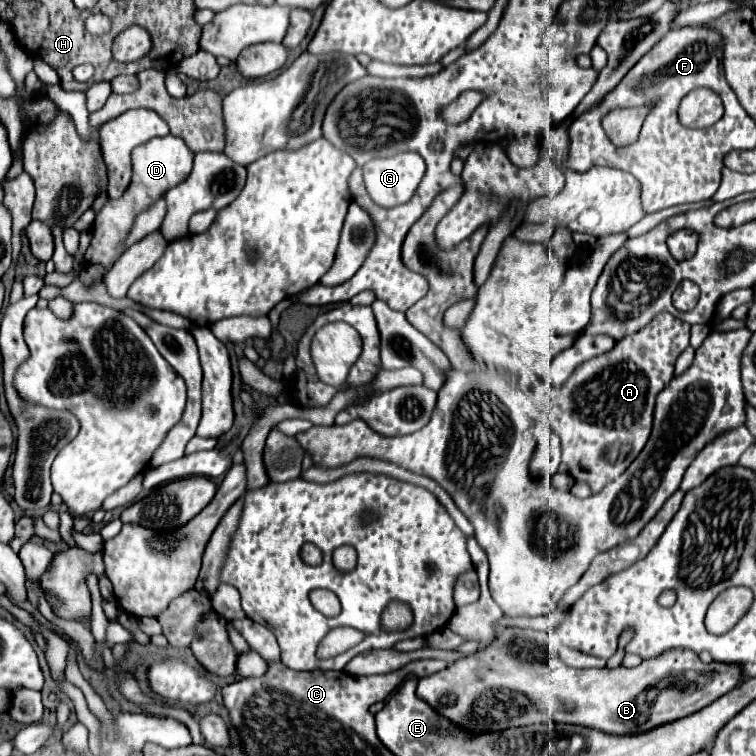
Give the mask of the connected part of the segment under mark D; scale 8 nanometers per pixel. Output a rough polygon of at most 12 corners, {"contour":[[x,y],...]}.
{"contour":[[169,134],[135,148],[133,180],[97,212],[85,264],[107,266],[135,216],[189,176]]}

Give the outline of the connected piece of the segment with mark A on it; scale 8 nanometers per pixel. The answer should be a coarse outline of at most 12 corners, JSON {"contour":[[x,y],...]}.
{"contour":[[689,324],[645,328],[549,388],[561,464],[599,492],[651,434]]}

